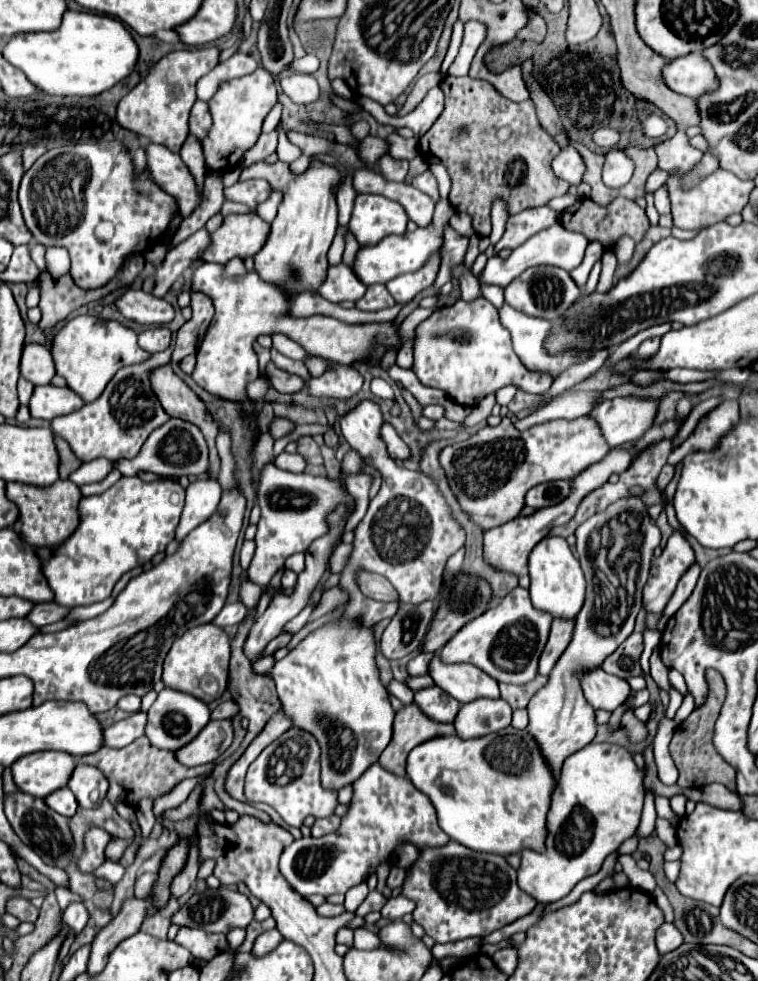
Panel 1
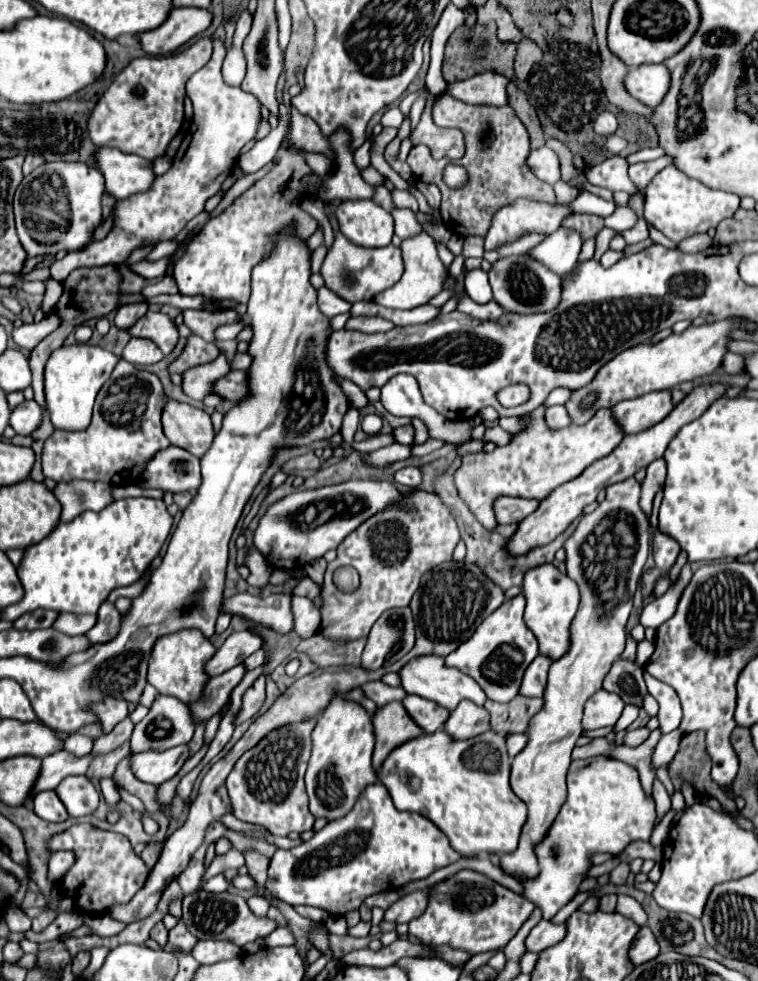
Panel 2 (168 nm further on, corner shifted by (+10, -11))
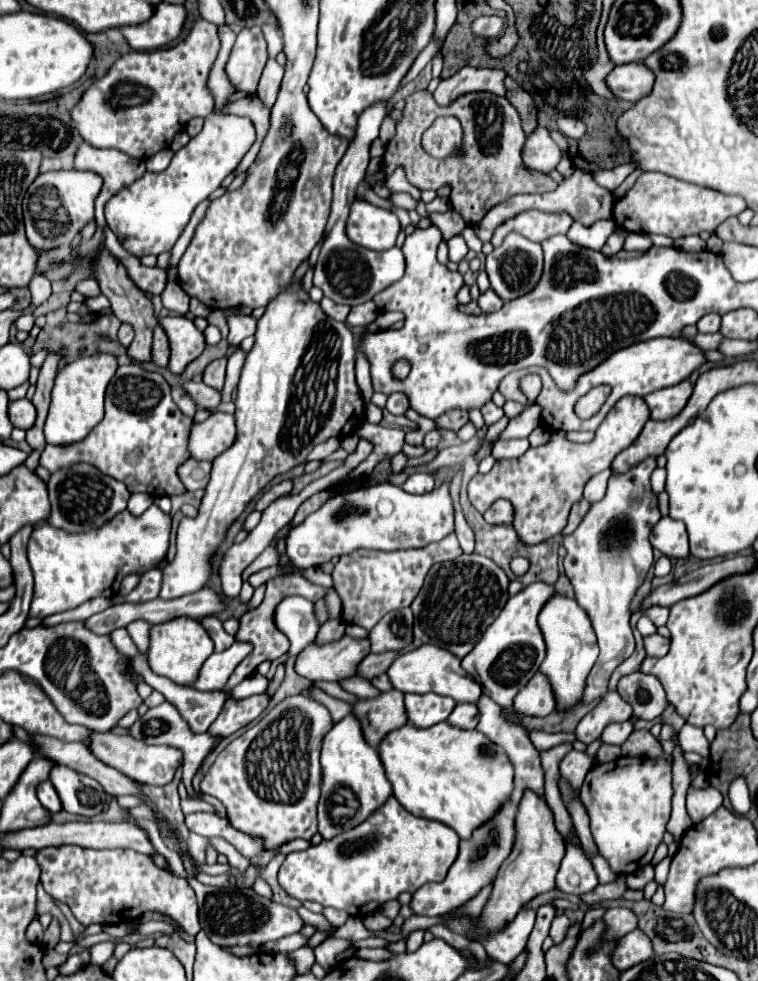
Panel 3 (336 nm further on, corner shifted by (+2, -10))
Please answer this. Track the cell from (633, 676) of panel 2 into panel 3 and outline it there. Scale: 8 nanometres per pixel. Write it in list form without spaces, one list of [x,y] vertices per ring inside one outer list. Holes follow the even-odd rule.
[[[634,672],[624,676],[618,684],[618,694],[632,706],[632,716],[640,720],[656,720],[668,706],[664,688],[656,678],[648,674]]]

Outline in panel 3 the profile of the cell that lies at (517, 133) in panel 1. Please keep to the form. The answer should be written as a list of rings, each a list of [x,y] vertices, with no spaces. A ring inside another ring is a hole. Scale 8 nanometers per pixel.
[[[418,90],[406,98],[402,120],[396,124],[396,136],[386,144],[382,172],[386,178],[402,166],[406,178],[418,190],[438,190],[444,184],[452,188],[450,204],[466,220],[468,226],[476,226],[490,208],[508,200],[514,194],[538,194],[556,190],[556,182],[548,174],[528,170],[520,158],[524,146],[524,130],[516,108],[502,96],[490,92],[470,92],[456,98],[448,106],[438,106],[430,92]],[[438,116],[456,116],[462,124],[462,144],[458,154],[448,158],[432,158],[420,144],[426,128]]]

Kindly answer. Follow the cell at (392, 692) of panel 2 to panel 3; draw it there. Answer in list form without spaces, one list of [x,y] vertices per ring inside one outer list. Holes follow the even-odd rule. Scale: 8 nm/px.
[[[346,678],[346,680],[342,680],[342,682],[338,682],[346,692],[350,692],[350,694],[354,694],[354,696],[358,696],[358,698],[374,698],[376,694],[380,694],[368,680],[364,680],[364,678]]]

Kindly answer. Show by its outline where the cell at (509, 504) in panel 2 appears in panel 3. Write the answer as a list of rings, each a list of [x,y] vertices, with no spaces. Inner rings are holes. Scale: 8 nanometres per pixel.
[[[498,500],[484,512],[484,520],[488,524],[512,524],[512,506],[508,506],[504,500]]]

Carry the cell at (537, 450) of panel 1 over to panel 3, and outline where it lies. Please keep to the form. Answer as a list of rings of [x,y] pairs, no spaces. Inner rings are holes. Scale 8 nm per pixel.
[[[620,398],[598,426],[596,438],[590,444],[574,444],[564,438],[564,432],[552,432],[548,444],[528,448],[526,454],[514,460],[496,460],[488,474],[476,474],[468,484],[468,498],[480,514],[500,498],[510,500],[515,511],[513,525],[520,540],[527,545],[540,544],[564,530],[570,506],[582,498],[586,480],[610,468],[616,454],[638,438],[648,418],[650,410],[644,398]]]

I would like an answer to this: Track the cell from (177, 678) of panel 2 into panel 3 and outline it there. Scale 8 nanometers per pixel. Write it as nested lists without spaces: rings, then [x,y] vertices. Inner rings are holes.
[[[182,616],[182,618],[174,618],[150,628],[150,646],[146,652],[148,664],[156,674],[166,676],[178,684],[190,686],[196,680],[200,666],[212,652],[214,652],[214,644],[210,642],[210,636],[200,624],[200,620]]]

